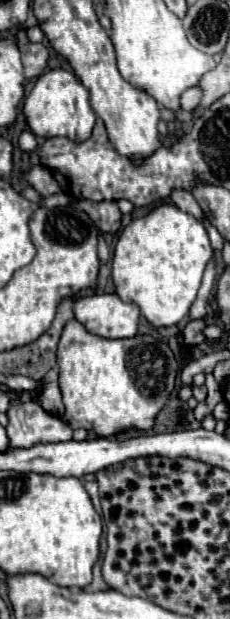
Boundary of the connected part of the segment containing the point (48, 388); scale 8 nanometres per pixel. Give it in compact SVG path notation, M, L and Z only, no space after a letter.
M50 369L46 373L44 385L42 385L42 395L32 397L32 399L38 401L52 415L64 417L64 403L62 403L62 393L60 393L60 387L58 387L58 371L56 369Z

